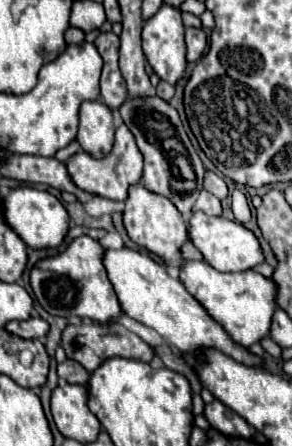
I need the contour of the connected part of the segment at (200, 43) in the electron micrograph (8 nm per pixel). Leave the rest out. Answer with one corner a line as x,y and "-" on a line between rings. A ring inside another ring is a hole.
185,29
185,43
187,43
187,61
195,63
203,57
203,51
207,47
207,37
203,29

